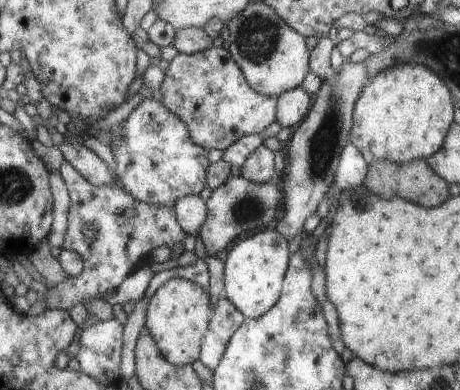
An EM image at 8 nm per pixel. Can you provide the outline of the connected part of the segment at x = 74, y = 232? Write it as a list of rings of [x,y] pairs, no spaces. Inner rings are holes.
[[[63,161],[63,165],[57,169],[64,180],[67,193],[69,195],[66,234],[62,249],[76,252],[82,260],[82,269],[74,276],[68,276],[59,284],[46,289],[46,299],[41,300],[45,309],[68,310],[76,303],[81,303],[84,299],[104,299],[105,291],[117,288],[124,278],[140,265],[150,261],[150,251],[159,245],[171,247],[183,244],[186,237],[185,231],[179,226],[175,211],[172,208],[157,208],[135,199],[132,199],[121,187],[116,185],[92,185],[87,178],[75,168]],[[89,223],[96,223],[96,235],[92,239],[85,238],[82,232]]]

